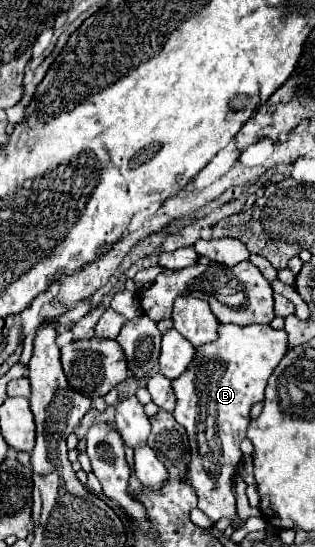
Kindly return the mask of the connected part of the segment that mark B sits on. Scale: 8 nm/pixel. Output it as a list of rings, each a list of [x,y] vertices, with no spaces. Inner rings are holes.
[[[221,324],[219,338],[201,346],[183,378],[171,382],[177,396],[173,416],[187,430],[191,442],[191,462],[183,480],[195,490],[199,510],[203,510],[213,522],[229,518],[235,530],[245,524],[237,516],[237,502],[231,492],[231,482],[237,472],[235,464],[241,460],[239,444],[249,426],[251,406],[263,402],[267,380],[287,350],[289,344],[285,330],[275,330],[267,324],[253,324],[247,328]]]

